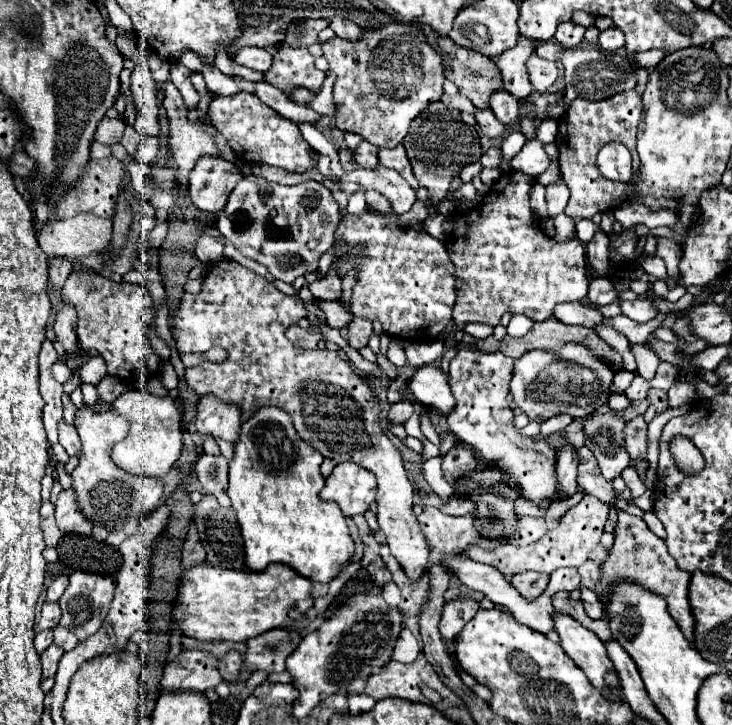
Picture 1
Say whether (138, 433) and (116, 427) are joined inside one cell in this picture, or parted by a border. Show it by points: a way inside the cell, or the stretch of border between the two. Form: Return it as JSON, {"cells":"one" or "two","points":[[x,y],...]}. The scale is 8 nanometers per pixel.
{"cells":"two","points":[[112,409],[120,417],[127,420],[130,426],[127,437],[118,444],[115,444],[111,452],[113,462],[127,471]]}

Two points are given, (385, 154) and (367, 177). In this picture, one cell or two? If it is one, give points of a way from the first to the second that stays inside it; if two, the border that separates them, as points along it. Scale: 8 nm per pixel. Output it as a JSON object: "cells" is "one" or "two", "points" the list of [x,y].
{"cells":"two","points":[[379,165],[397,171],[405,180],[407,180],[407,182],[414,189],[417,189]]}

